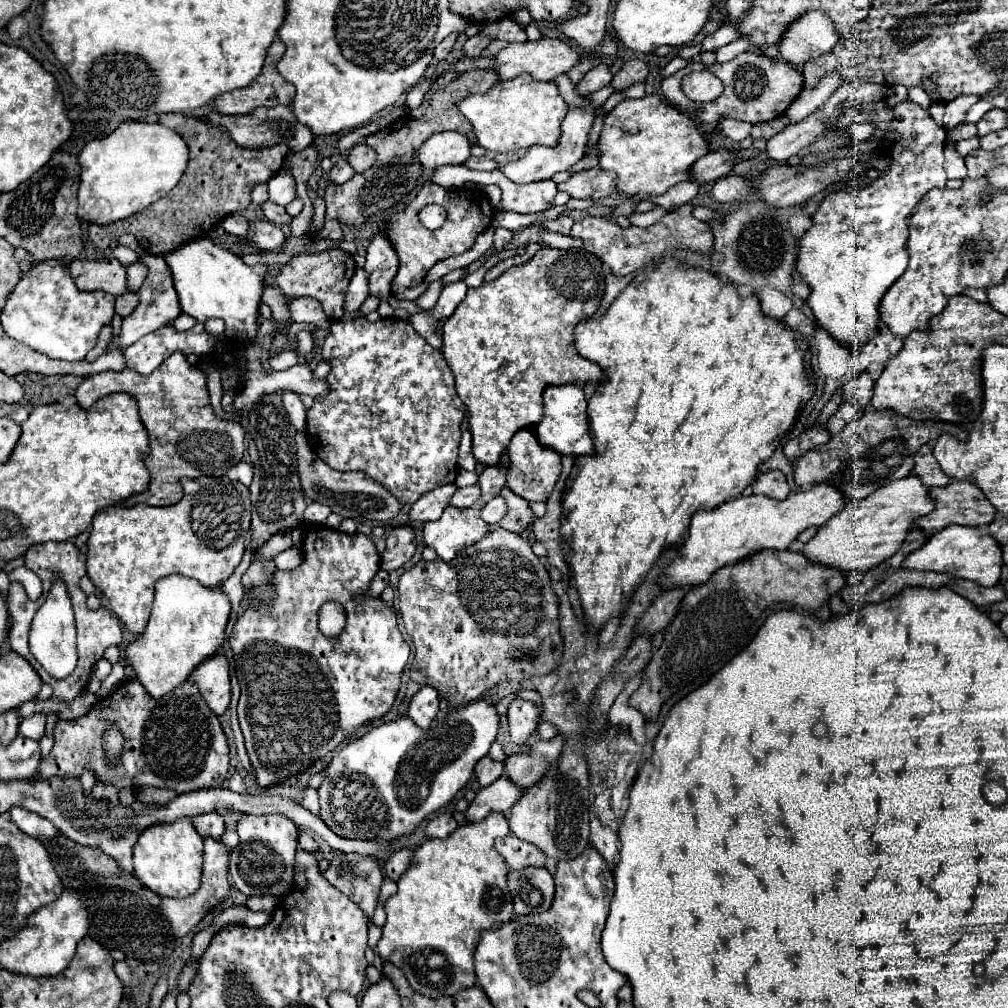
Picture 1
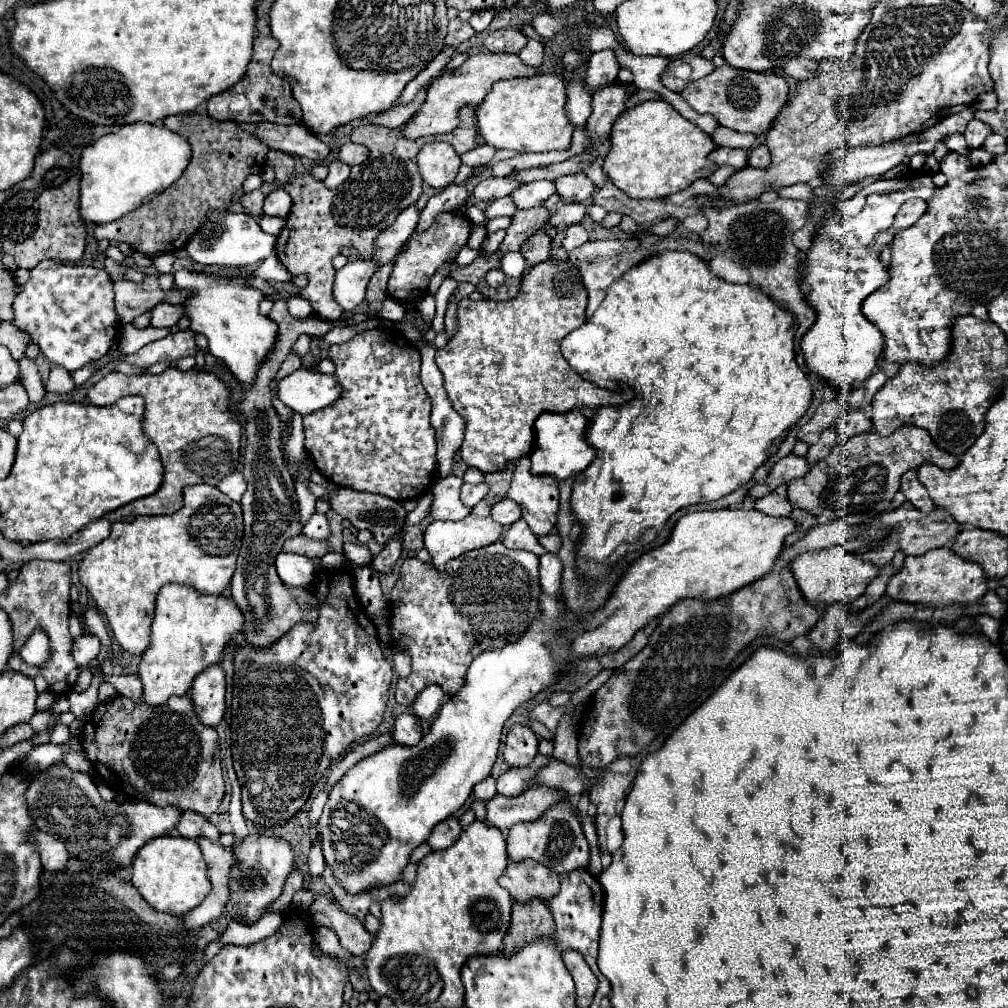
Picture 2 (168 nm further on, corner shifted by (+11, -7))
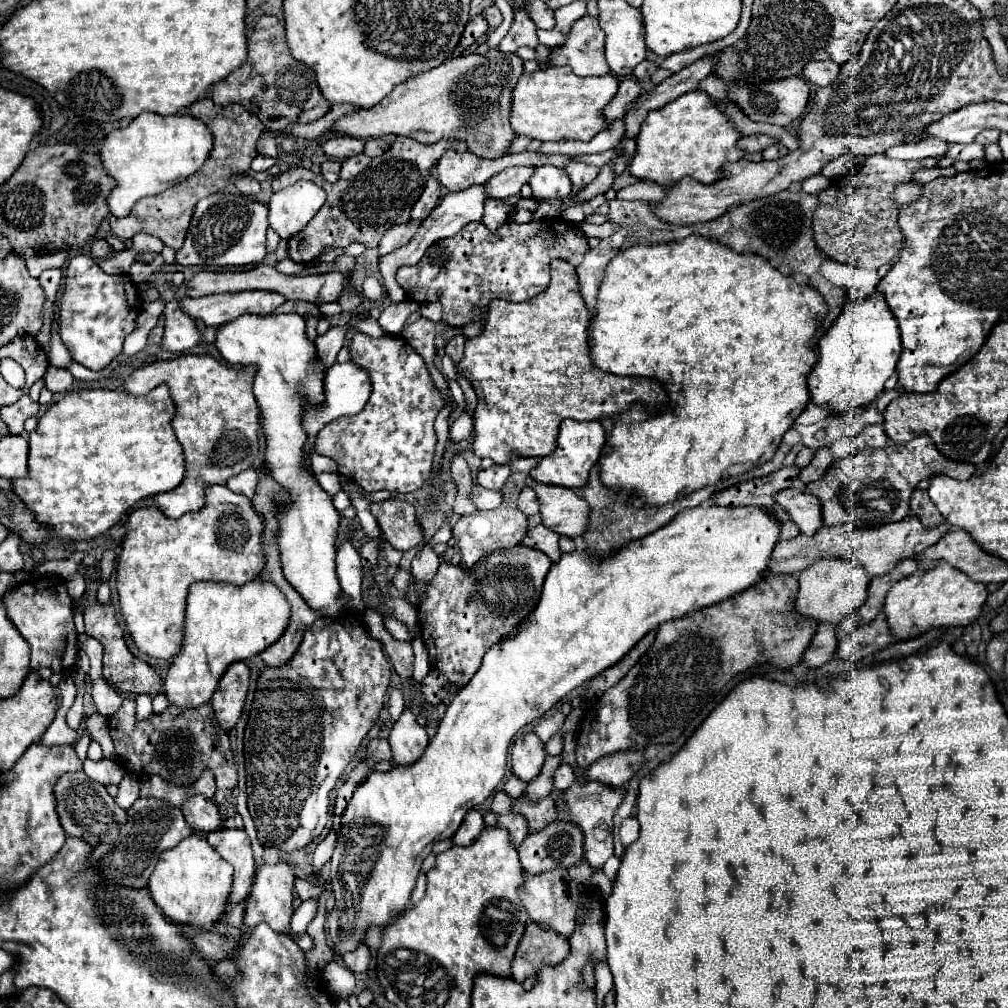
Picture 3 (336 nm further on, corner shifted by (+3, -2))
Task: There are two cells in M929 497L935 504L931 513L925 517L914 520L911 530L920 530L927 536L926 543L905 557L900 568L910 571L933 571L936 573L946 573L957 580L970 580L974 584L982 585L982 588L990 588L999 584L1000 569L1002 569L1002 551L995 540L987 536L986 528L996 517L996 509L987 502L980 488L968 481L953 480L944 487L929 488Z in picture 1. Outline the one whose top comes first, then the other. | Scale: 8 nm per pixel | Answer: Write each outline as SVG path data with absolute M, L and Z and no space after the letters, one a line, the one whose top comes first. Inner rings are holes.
M953 480L944 487L929 488L929 497L935 504L931 513L925 517L914 520L911 530L920 530L927 538L932 534L942 531L948 525L963 525L970 528L986 528L996 517L996 509L987 502L980 488L968 481Z
M948 525L927 538L926 543L905 557L900 568L910 571L946 573L957 580L970 580L982 588L999 584L1002 569L1002 551L995 540L987 536L986 529L963 525Z

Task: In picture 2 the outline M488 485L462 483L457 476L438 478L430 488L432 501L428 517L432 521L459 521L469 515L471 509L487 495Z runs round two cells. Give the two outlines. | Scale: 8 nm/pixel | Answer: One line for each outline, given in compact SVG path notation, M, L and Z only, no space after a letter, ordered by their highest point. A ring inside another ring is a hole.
M457 476L438 478L430 488L432 501L428 517L431 517L432 521L459 521L469 515L471 508L467 508L460 500L461 485L462 480Z
M483 481L480 484L462 483L460 491L460 500L467 508L474 508L478 502L483 501L487 495L488 485Z

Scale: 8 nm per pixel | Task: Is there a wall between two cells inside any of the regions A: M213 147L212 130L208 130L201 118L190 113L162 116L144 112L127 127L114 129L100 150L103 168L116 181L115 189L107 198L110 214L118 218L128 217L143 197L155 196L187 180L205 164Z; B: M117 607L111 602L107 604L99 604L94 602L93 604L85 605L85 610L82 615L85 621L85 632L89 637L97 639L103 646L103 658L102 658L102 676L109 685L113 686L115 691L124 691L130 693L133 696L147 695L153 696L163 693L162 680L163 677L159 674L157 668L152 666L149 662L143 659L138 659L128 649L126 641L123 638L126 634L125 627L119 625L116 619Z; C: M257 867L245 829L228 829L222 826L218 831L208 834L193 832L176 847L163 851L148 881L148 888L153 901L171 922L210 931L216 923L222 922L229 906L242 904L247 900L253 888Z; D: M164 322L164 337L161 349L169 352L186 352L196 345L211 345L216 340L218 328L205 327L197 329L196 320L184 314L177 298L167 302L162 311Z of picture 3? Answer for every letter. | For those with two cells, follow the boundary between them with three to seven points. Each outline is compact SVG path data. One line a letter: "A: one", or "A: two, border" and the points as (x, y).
A: one
B: one
C: two, border (206, 834), (206, 840), (233, 868), (231, 889), (228, 896), (228, 901), (231, 904)
D: one

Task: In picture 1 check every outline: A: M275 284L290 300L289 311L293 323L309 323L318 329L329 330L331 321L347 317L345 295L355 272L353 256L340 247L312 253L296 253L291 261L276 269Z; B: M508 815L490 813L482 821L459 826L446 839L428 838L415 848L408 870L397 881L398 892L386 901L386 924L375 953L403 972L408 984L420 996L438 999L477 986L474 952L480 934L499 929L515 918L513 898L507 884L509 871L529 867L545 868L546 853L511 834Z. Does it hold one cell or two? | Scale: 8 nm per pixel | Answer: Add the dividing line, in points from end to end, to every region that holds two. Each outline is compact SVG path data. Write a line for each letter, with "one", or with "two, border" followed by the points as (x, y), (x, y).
A: two, border (290, 300), (298, 296), (313, 296), (321, 304), (322, 311), (331, 320)
B: two, border (510, 834), (499, 837), (493, 845), (509, 870)

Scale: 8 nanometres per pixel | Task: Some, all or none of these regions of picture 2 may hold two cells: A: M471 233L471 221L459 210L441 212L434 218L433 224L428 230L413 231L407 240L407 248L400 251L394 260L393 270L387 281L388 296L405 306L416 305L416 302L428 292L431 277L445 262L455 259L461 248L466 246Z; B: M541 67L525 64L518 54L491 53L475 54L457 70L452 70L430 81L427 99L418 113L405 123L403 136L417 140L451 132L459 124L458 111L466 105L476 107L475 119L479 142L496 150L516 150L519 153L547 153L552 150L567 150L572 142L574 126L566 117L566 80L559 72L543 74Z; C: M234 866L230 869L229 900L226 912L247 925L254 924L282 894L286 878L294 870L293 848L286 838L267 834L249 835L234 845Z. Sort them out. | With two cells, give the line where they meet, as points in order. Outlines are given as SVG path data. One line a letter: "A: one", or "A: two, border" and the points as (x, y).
A: one
B: two, border (542, 73), (497, 80), (476, 107)
C: one

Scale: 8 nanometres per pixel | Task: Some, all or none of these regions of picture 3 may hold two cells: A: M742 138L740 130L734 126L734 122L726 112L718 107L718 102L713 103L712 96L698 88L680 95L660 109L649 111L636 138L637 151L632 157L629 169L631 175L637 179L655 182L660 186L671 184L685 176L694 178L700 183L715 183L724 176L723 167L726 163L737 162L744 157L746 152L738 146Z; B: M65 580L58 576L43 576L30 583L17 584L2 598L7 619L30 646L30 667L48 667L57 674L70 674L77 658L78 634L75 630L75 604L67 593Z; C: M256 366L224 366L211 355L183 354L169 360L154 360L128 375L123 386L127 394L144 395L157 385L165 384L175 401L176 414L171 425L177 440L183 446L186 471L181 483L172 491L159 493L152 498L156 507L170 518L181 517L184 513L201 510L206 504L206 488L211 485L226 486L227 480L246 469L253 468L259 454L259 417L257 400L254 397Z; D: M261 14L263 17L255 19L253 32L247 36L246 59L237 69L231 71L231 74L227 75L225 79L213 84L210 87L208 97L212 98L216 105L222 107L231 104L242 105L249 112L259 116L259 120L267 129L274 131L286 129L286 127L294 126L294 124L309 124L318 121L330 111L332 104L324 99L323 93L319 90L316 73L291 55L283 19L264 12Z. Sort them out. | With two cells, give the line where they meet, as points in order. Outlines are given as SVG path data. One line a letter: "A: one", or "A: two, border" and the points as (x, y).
A: one
B: one
C: one
D: one

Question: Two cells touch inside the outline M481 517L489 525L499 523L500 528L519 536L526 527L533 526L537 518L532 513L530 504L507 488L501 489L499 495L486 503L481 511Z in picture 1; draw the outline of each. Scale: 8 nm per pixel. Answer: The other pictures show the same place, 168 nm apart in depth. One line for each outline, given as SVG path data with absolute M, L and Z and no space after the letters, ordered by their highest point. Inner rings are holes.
M501 489L499 495L505 497L506 504L508 504L508 514L499 521L500 528L520 536L526 527L533 526L537 517L532 513L530 504L522 500L519 495L511 493L509 489Z
M501 495L494 496L481 511L482 520L489 525L496 525L506 514L508 514L508 504Z

